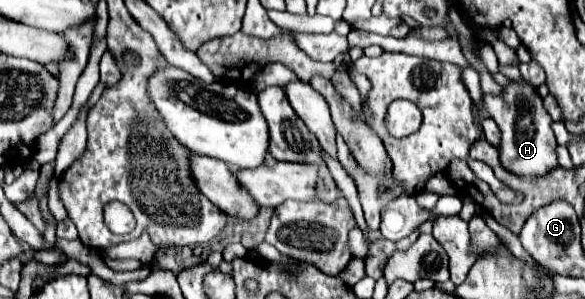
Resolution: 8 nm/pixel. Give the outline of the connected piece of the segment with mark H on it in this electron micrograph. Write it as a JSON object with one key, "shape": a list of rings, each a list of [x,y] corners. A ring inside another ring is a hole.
{"shape":[[[512,81],[504,85],[500,95],[486,95],[484,107],[492,115],[492,119],[498,123],[502,131],[502,143],[500,143],[500,161],[502,165],[522,177],[538,177],[546,175],[550,169],[558,167],[556,159],[556,137],[550,129],[552,117],[542,105],[542,97],[538,95],[536,87],[522,81]]]}

